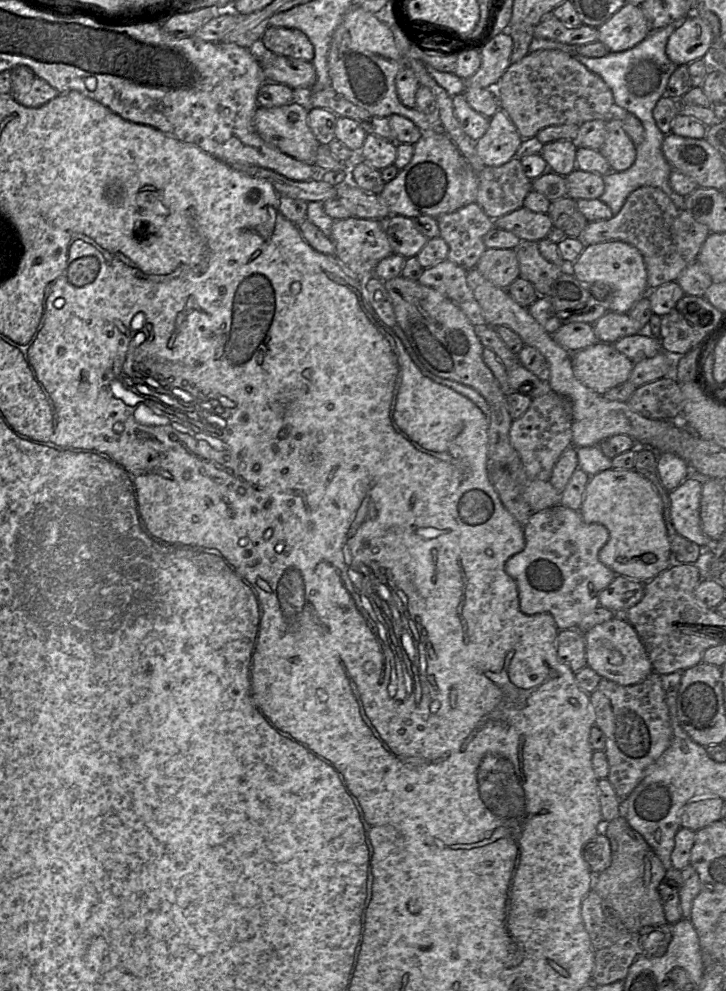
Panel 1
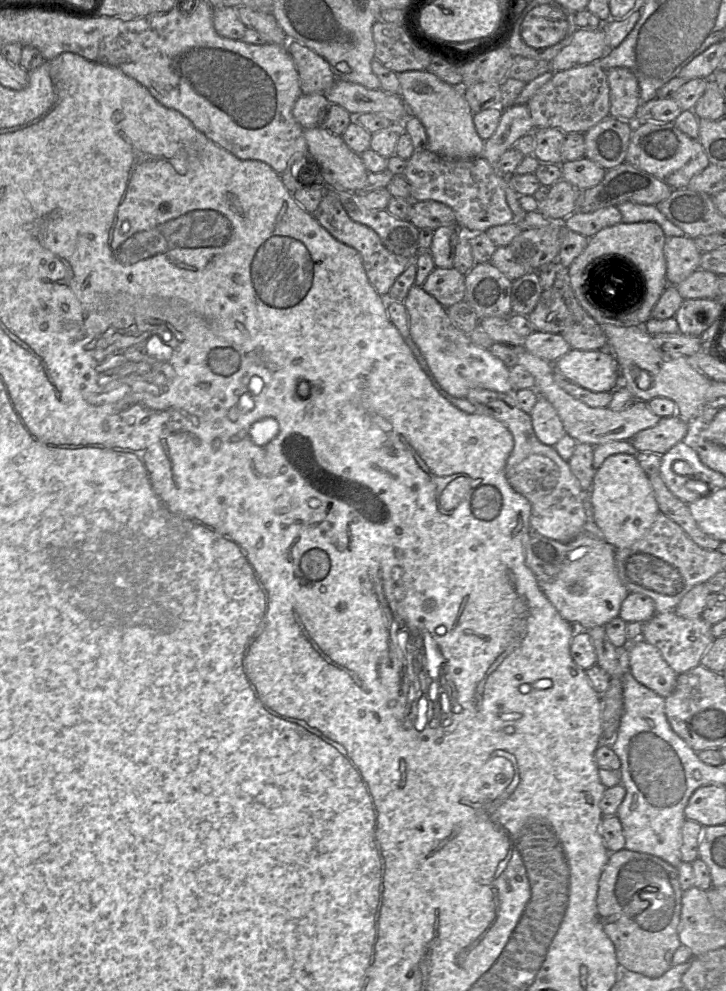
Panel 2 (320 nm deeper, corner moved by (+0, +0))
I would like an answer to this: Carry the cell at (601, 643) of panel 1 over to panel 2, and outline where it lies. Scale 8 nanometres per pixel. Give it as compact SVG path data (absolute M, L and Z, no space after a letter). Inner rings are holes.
M643 639L629 642L629 667L634 679L667 698L674 690L678 674L664 660L660 651Z

